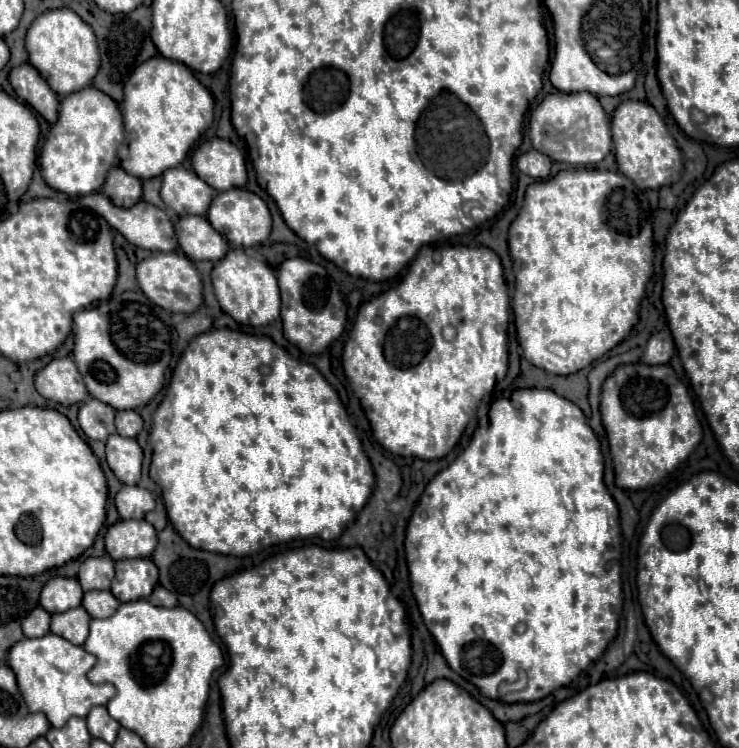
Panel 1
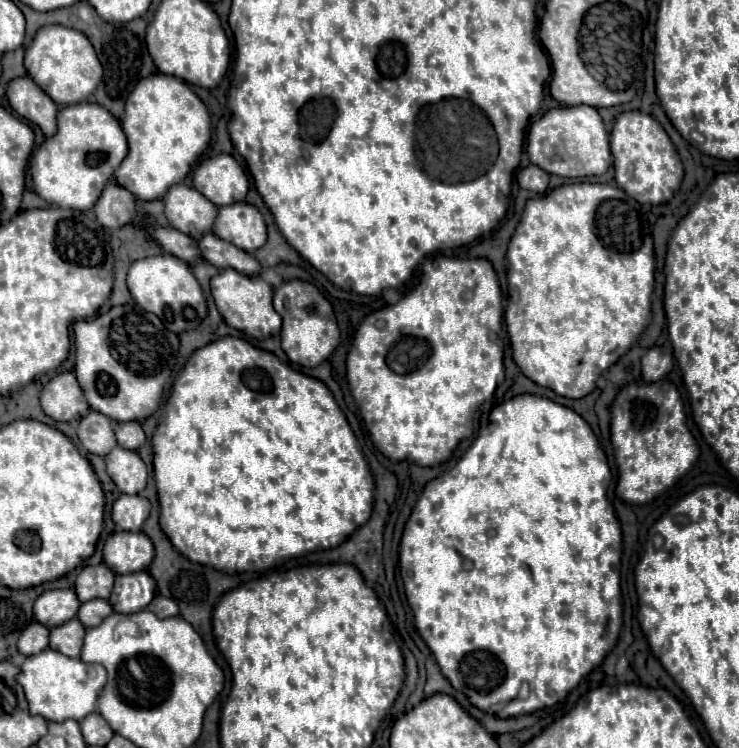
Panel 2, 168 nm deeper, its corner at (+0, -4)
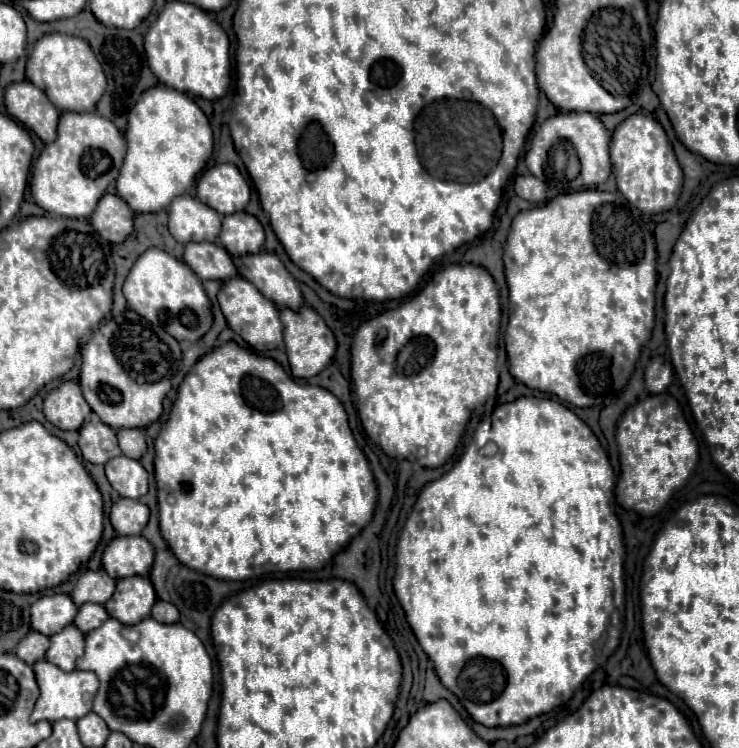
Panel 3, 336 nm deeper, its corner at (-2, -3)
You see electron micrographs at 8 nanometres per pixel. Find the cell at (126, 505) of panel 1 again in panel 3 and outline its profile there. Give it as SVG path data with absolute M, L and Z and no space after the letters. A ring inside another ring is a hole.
M120 498L110 510L110 522L118 534L140 534L148 524L148 516L148 506L132 498Z

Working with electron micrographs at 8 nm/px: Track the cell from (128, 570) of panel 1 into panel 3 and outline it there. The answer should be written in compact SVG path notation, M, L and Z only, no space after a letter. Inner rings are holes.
M132 576L118 580L112 598L104 606L122 624L136 624L150 614L154 602L156 592L152 582L146 576Z

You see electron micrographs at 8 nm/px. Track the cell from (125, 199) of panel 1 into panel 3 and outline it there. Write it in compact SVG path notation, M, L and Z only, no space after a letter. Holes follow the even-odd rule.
M106 192L100 198L90 222L102 238L106 238L112 244L118 244L132 232L134 212L124 202L124 198L120 198L114 192Z

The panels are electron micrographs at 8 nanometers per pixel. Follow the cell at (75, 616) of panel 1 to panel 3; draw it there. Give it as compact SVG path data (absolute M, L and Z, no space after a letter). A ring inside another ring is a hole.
M74 624L50 636L50 648L46 652L46 660L60 666L62 670L74 670L76 660L82 654L84 654L84 634Z

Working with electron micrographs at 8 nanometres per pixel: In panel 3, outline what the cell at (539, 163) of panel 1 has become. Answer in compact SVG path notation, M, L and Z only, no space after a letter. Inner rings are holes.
M532 174L516 176L516 180L514 180L514 190L516 190L516 194L518 194L520 198L530 200L530 202L534 202L534 204L538 204L538 202L542 202L542 200L546 198L546 184L544 184L540 178L532 176Z

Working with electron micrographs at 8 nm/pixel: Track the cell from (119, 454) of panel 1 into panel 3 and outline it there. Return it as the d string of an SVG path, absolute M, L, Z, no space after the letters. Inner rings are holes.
M116 456L106 462L106 478L124 498L140 498L148 492L148 474L138 460Z

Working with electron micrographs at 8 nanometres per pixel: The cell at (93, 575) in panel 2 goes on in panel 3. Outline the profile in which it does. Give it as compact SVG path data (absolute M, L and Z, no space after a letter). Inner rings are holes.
M104 568L86 570L78 578L78 582L76 582L74 590L72 590L72 600L76 602L76 606L82 606L86 602L104 604L112 596L114 586L116 586L116 580L110 578Z

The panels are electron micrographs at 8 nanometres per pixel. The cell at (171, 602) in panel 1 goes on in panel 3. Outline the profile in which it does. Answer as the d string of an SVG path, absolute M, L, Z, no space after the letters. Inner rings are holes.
M158 600L156 606L152 608L152 618L156 618L158 622L164 622L164 624L172 624L172 622L178 622L180 620L180 614L176 610L176 606L172 606L170 602L164 602L164 600Z

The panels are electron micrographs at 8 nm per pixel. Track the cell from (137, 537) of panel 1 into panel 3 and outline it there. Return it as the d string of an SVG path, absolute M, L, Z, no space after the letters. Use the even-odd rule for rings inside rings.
M116 536L104 550L102 566L120 580L126 576L148 576L154 562L154 546L144 536Z

